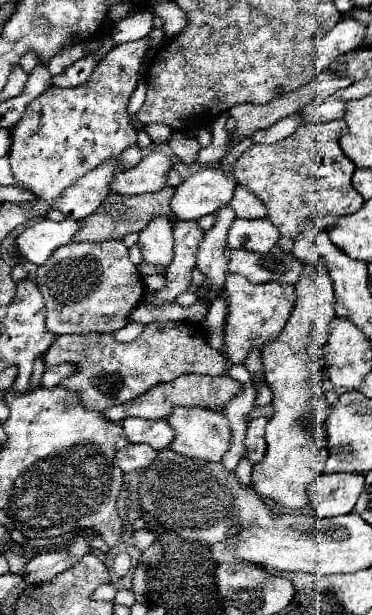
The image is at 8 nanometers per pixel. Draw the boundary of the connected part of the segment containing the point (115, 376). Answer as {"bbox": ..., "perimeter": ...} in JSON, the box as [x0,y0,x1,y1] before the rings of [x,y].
{"bbox":[44,322,222,410],"perimeter":[[[152,322],[144,332],[128,342],[116,342],[112,334],[86,334],[86,336],[58,336],[44,354],[46,366],[70,362],[76,364],[78,374],[60,382],[60,386],[80,394],[90,410],[106,410],[124,404],[156,384],[172,382],[184,374],[222,374],[222,354],[206,344],[204,338],[194,338],[194,328],[186,322]]]}

